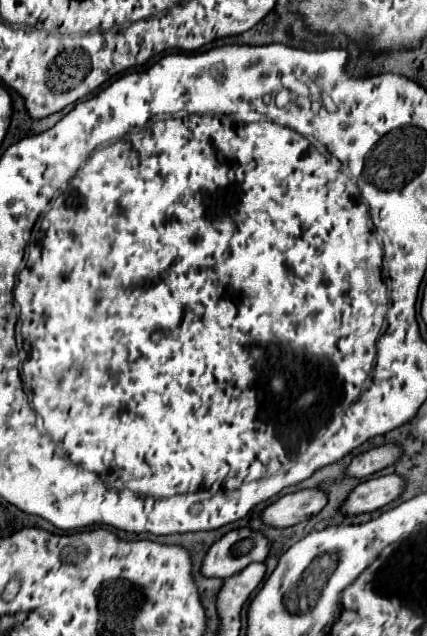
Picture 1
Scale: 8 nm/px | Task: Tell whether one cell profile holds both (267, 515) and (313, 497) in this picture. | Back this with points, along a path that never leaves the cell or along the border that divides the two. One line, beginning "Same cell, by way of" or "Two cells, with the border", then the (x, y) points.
Same cell, by way of (291, 509)

